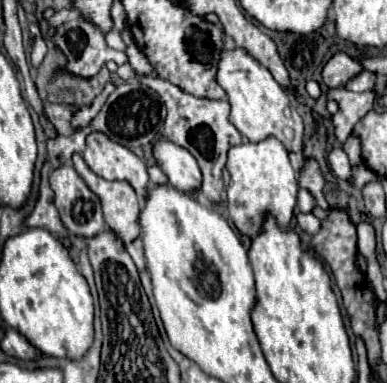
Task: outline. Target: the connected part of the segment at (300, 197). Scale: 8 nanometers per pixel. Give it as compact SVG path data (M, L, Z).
M300 189L297 195L297 208L299 212L309 213L315 207L315 202L306 189Z

